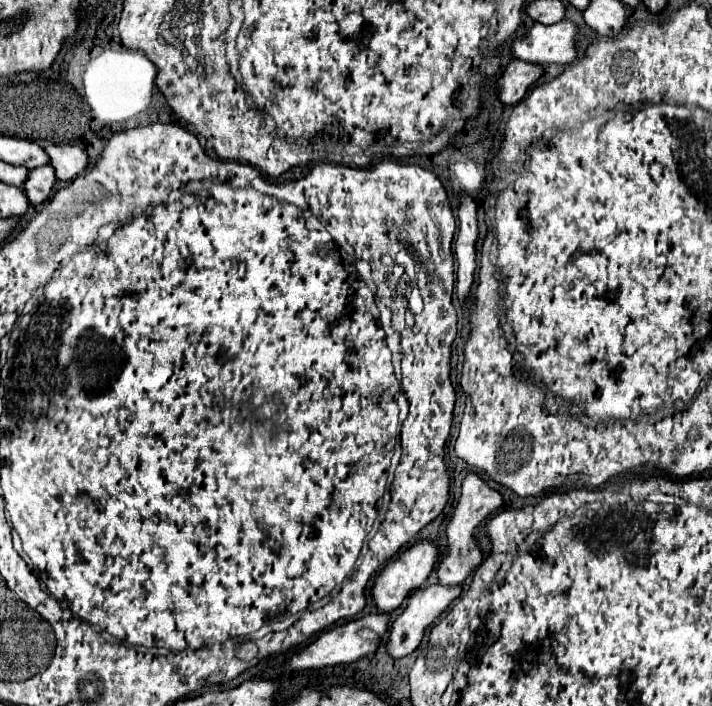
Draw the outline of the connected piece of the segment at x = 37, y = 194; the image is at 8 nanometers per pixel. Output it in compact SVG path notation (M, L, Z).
M40 166L36 170L30 170L28 178L24 180L24 194L28 202L32 206L42 204L50 196L54 182L56 182L56 176L50 166Z

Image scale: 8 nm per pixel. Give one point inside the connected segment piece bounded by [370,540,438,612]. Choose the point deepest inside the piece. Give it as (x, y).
(392, 586)

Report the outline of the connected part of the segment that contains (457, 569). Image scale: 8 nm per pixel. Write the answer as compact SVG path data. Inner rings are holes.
M468 474L462 482L462 490L460 490L460 500L458 504L454 506L454 512L446 524L446 548L448 548L448 554L442 556L438 568L436 568L436 576L438 576L438 582L442 582L442 586L460 586L468 574L482 562L482 552L478 550L476 546L476 540L474 540L474 532L476 528L480 528L482 520L496 512L500 506L504 504L500 492L492 490L484 480L480 480L478 474Z

